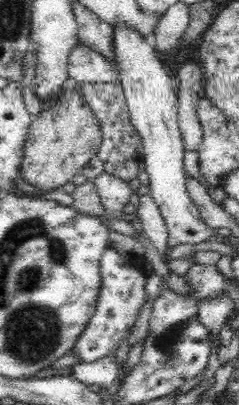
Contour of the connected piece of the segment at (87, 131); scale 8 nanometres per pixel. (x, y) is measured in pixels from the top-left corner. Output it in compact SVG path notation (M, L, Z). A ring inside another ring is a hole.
M67 91L61 95L55 107L49 110L42 110L38 117L31 120L24 141L23 156L19 165L19 177L28 185L42 190L42 192L61 189L67 183L71 183L76 174L81 173L82 168L89 163L89 159L97 155L100 147L101 133L96 118L83 104L83 101L79 99L79 95L75 91Z

